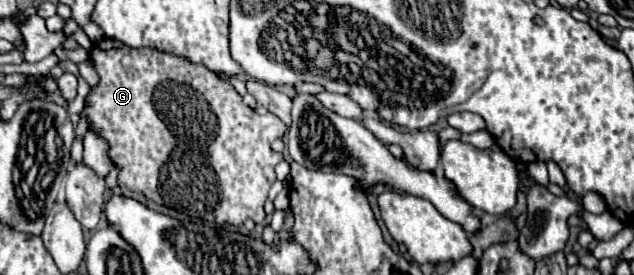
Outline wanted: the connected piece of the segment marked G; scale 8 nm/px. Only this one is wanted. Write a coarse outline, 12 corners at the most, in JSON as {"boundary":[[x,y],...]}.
{"boundary":[[103,37],[81,117],[119,187],[261,223],[287,131],[205,67]]}

